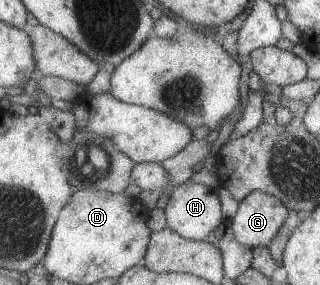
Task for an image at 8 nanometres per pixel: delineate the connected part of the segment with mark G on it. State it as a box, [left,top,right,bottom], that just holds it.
[231,190,290,250]

